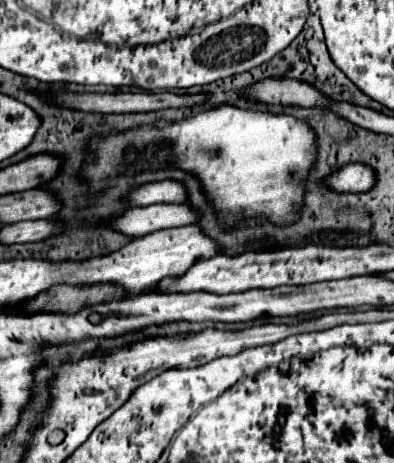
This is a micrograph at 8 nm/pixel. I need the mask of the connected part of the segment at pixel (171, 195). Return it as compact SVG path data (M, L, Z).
M159 181L147 183L129 195L133 205L153 205L153 203L183 203L185 201L185 187L177 181Z

